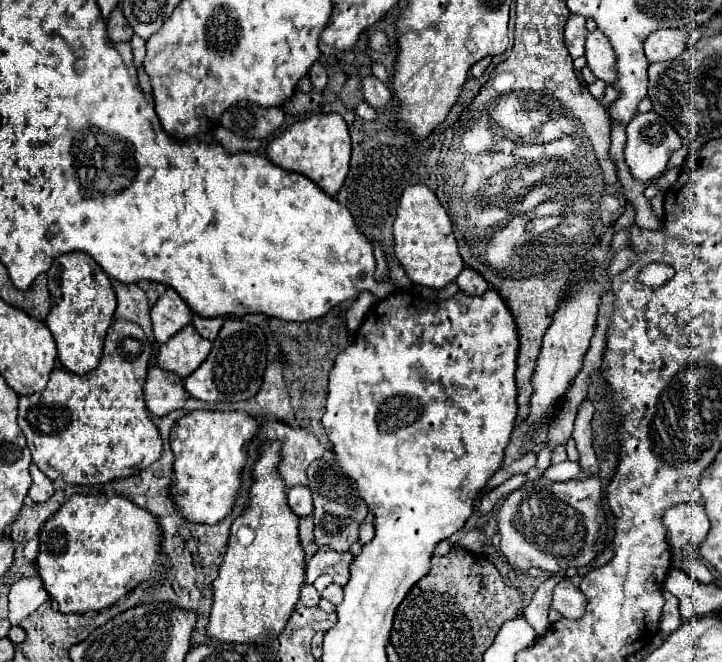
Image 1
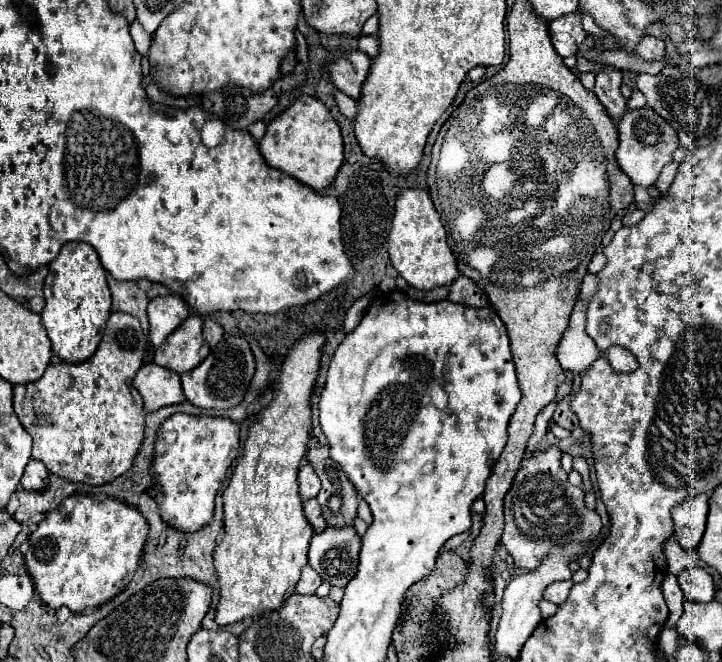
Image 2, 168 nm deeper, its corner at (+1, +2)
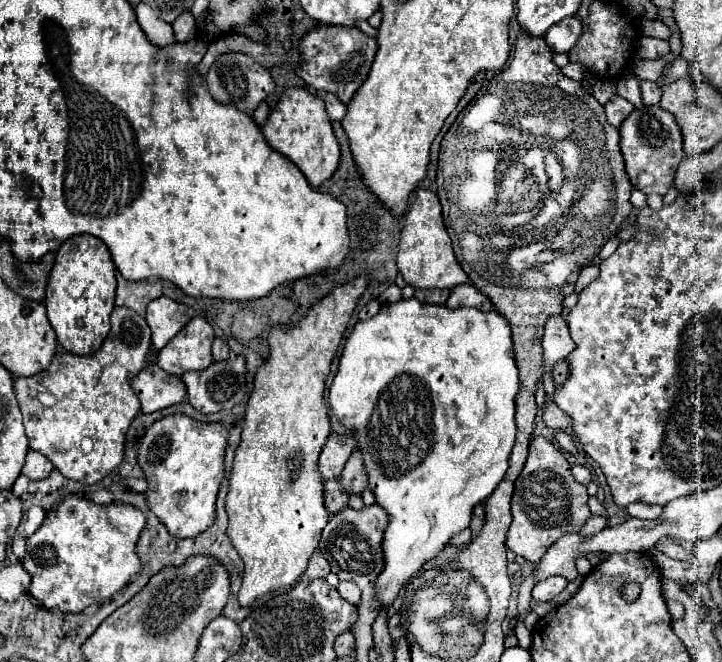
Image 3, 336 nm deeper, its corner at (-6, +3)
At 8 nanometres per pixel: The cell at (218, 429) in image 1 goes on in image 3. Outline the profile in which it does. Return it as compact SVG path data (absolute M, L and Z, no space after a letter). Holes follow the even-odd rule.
M171 414L163 416L161 420L153 422L145 436L141 438L141 444L137 448L137 462L147 478L147 490L145 498L149 504L149 510L155 512L155 516L165 524L167 532L175 538L193 538L207 530L211 522L215 520L215 500L217 492L223 480L223 448L227 446L227 430L223 424L205 424L197 422L185 414Z

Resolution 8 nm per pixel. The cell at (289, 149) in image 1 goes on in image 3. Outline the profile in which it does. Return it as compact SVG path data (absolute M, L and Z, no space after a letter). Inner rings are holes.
M287 88L281 94L277 106L271 110L263 124L263 134L277 152L285 154L293 160L293 164L299 166L299 170L305 174L307 182L313 188L331 178L335 166L339 164L339 146L331 122L327 120L323 100L313 96L305 88Z

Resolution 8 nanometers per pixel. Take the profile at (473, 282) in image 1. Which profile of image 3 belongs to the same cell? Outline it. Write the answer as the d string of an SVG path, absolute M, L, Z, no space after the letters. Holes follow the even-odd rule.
M469 282L467 284L461 284L461 286L455 286L451 290L451 296L447 300L447 306L451 310L461 308L461 306L471 306L471 308L477 308L477 310L483 310L483 312L493 310L491 300L485 294L481 294L475 286L471 286Z

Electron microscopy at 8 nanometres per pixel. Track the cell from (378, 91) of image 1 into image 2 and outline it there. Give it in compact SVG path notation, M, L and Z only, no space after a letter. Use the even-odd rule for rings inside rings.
M350 51L330 67L330 81L346 95L360 99L362 85L370 73L370 57L362 51Z

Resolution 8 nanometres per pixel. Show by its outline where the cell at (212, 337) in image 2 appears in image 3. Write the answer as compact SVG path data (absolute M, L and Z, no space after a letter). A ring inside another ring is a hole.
M215 338L215 342L213 342L213 362L221 362L221 360L227 360L227 358L231 358L231 350L227 346L227 340Z

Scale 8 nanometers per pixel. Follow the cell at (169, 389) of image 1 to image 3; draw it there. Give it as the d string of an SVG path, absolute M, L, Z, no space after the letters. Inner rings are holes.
M151 364L143 368L133 380L131 380L133 392L141 400L141 412L157 412L167 406L173 406L185 398L185 386L179 376L167 374L165 370L159 370L157 364Z

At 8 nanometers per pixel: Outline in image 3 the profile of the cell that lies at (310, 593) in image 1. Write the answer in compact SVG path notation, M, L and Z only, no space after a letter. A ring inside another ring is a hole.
M315 550L315 552L311 554L311 558L309 558L309 566L307 566L307 570L305 570L305 576L303 576L303 578L307 578L307 580L325 578L329 572L331 572L331 570L329 570L329 564L325 562L323 554L321 554L319 550Z

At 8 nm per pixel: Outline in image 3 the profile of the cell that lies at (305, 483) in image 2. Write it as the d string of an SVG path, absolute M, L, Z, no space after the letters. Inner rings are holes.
M331 434L319 458L319 472L323 474L323 480L341 476L343 466L355 448L357 442L351 434Z

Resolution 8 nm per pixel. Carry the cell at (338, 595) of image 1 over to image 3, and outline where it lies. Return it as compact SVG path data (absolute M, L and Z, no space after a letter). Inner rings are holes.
M339 582L337 590L339 590L339 594L341 594L347 602L351 602L351 604L359 604L361 590L359 590L359 586L357 586L355 582Z

